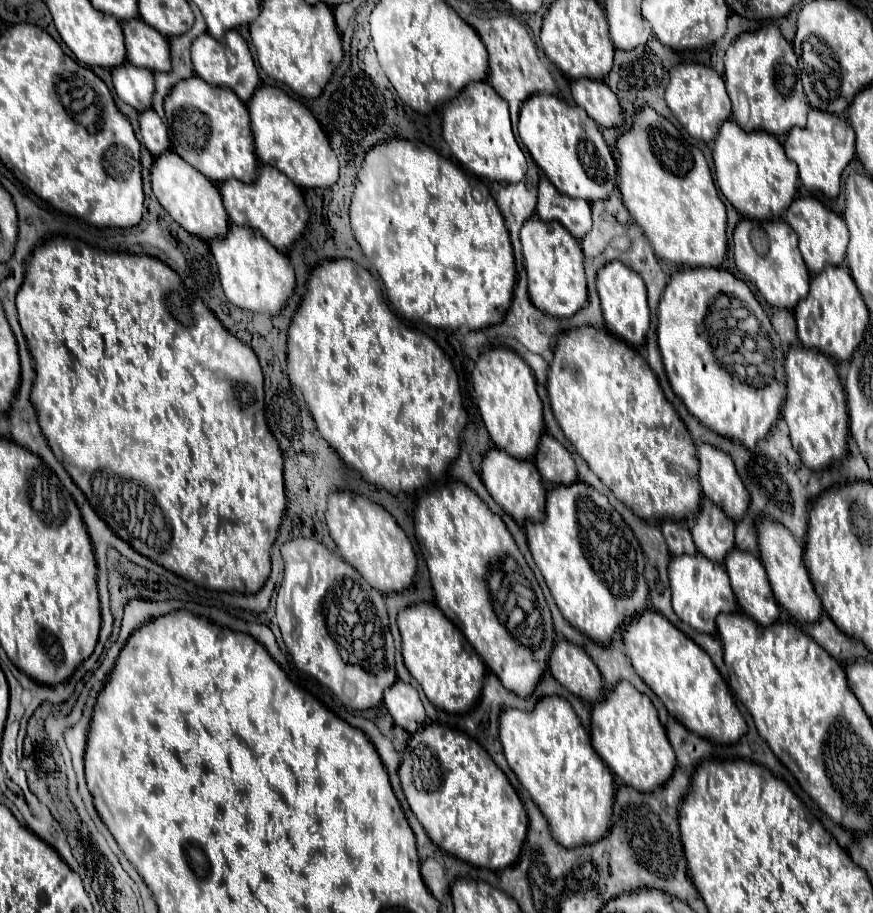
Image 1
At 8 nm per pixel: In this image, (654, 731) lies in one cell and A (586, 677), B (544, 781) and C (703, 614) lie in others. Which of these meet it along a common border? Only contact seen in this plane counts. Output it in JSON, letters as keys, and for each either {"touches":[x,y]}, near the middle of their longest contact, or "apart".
{"A":{"touches":[599,701]},"B":{"touches":[600,757]},"C":"apart"}

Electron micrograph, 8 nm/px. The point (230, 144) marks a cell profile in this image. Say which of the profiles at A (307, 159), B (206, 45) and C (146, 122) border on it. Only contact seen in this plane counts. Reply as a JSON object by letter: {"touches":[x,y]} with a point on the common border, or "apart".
{"A":{"touches":[252,133]},"B":{"touches":[220,86]},"C":{"touches":[167,134]}}

